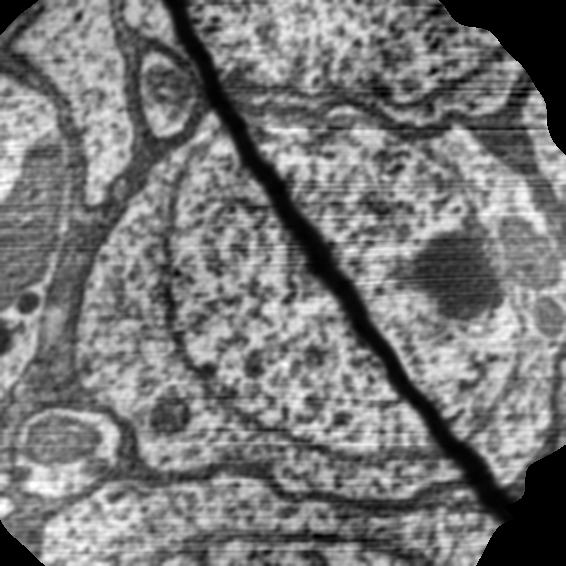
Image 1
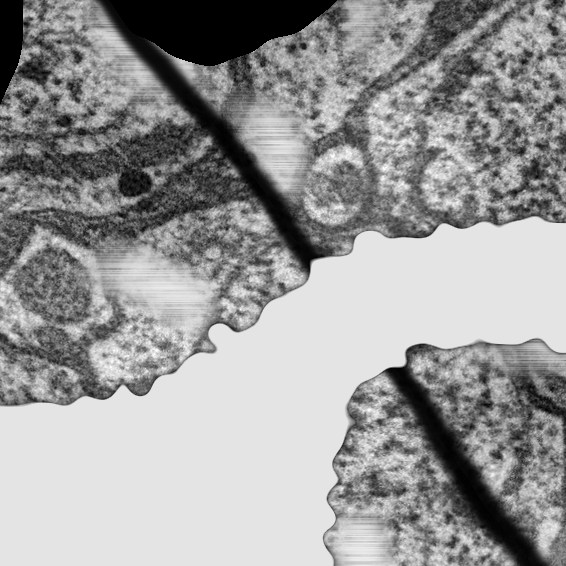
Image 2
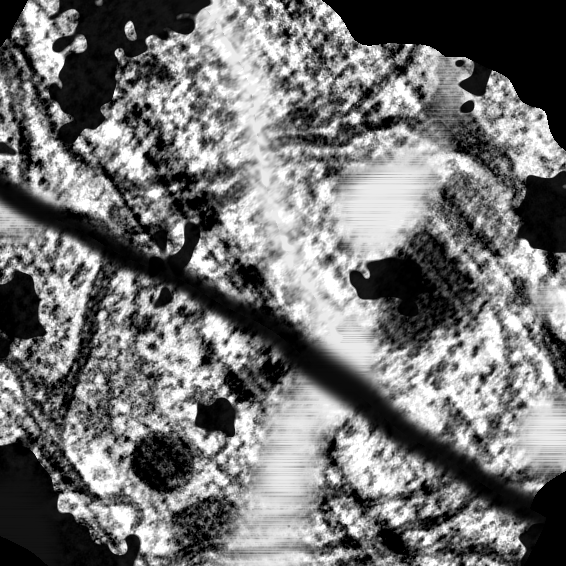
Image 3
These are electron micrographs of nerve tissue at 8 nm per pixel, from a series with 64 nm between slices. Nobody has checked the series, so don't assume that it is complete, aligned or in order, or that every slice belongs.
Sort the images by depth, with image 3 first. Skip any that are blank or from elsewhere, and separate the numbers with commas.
3, 2, 1

